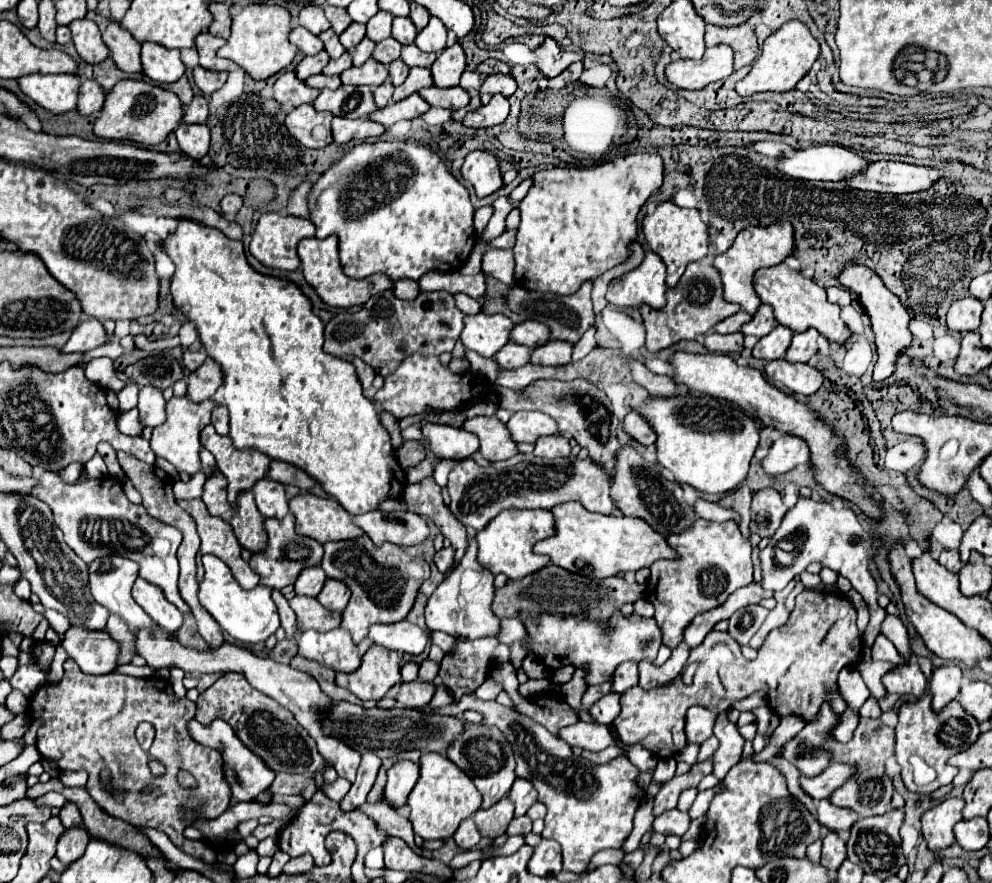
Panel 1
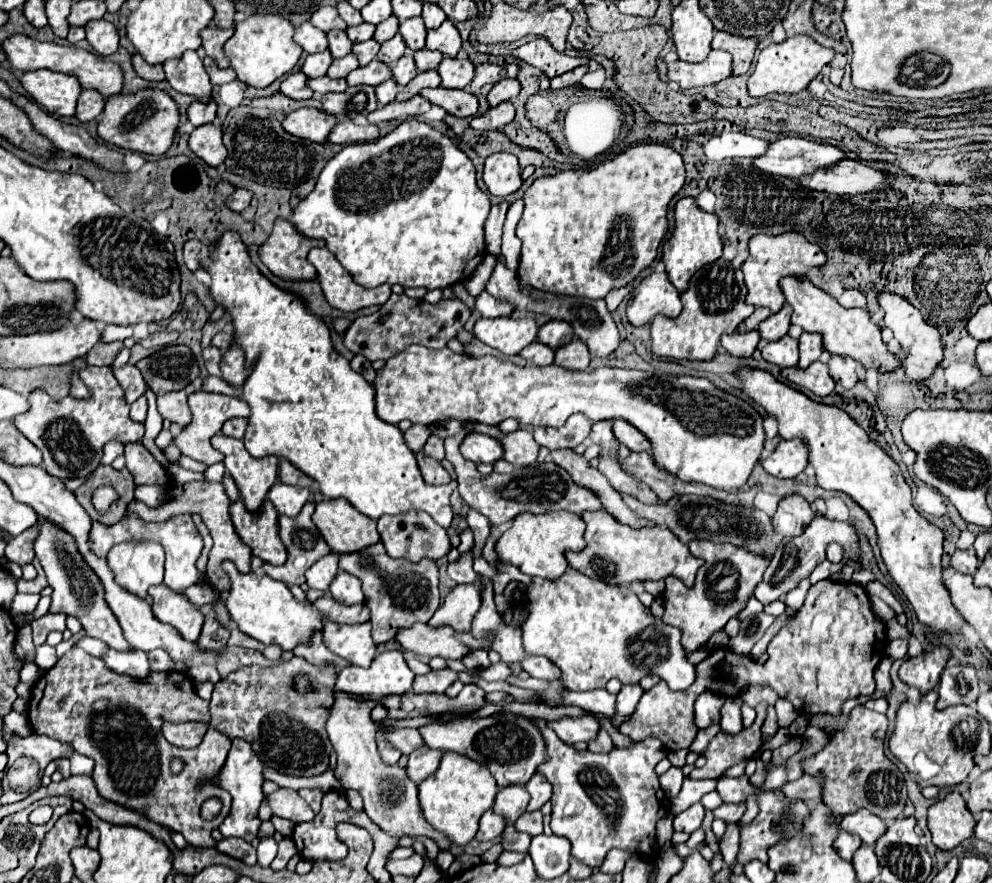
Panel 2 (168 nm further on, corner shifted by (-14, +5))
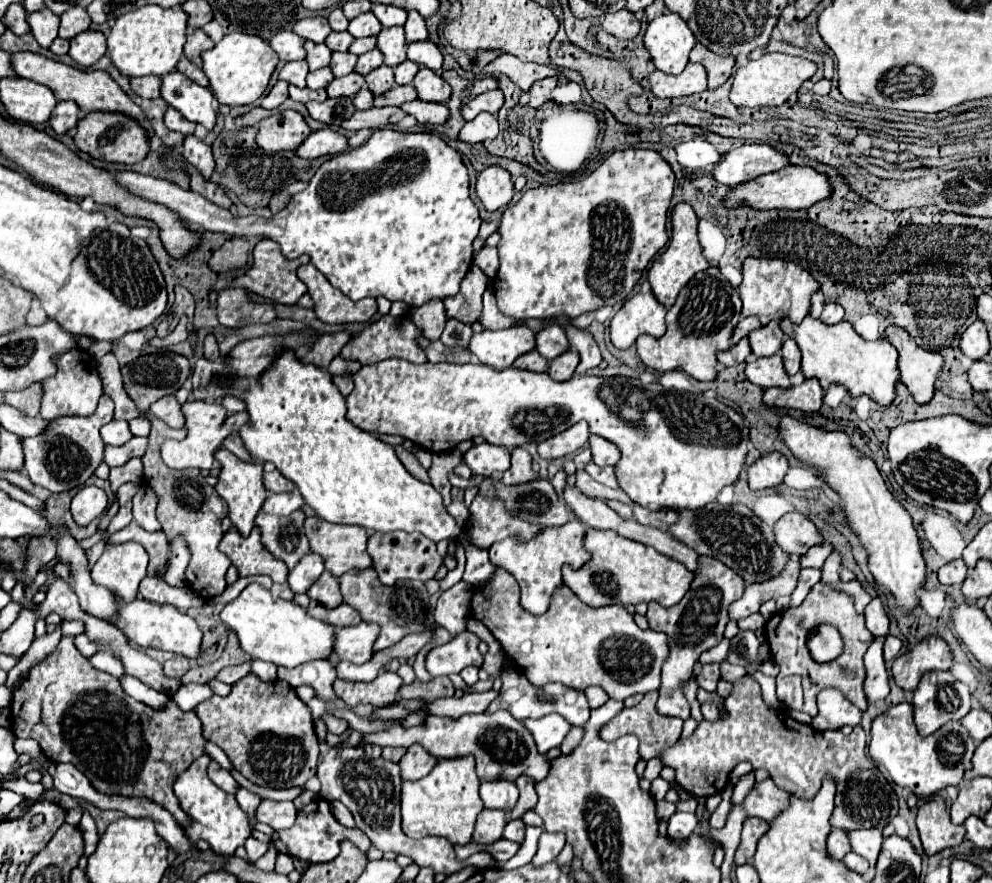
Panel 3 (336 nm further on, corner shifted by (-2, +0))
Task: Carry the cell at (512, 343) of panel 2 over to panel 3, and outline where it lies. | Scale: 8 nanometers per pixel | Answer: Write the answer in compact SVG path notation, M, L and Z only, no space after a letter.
M517 324L505 330L483 330L473 334L469 340L471 354L477 356L481 364L489 364L503 370L513 364L513 360L535 348L535 334L525 324Z

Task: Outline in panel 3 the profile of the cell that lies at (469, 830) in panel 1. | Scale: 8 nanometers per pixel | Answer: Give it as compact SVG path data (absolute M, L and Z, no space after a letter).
M481 810L481 814L477 816L477 824L475 824L475 832L473 832L473 842L475 844L493 844L503 836L503 828L507 822L507 814L501 810Z

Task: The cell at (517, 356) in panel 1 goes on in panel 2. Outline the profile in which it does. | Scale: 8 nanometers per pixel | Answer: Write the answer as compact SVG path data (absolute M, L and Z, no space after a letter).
M539 341L527 345L527 347L521 351L521 355L523 355L523 357L527 359L527 363L531 363L531 365L551 365L553 359L555 359L555 351L553 351L551 347L547 347L547 345L539 343Z

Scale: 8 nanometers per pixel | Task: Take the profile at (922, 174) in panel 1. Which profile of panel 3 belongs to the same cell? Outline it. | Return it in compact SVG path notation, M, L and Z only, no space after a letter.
M787 166L787 170L777 170L771 174L763 174L763 178L755 178L743 186L737 186L727 198L725 204L737 206L737 204L747 204L755 206L759 210L769 210L769 208L789 208L789 210L799 210L813 206L833 194L833 186L829 182L829 176L823 172L817 172L811 166Z

